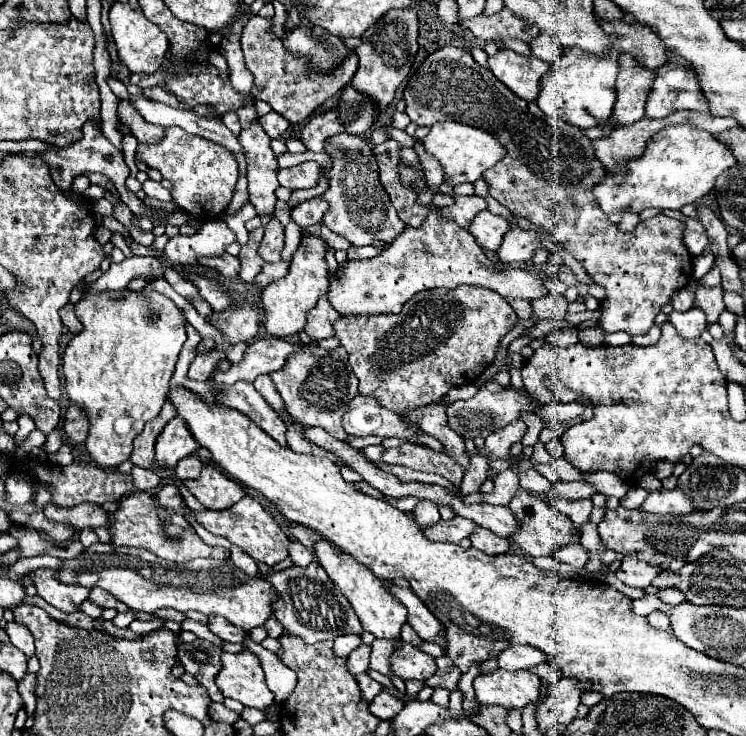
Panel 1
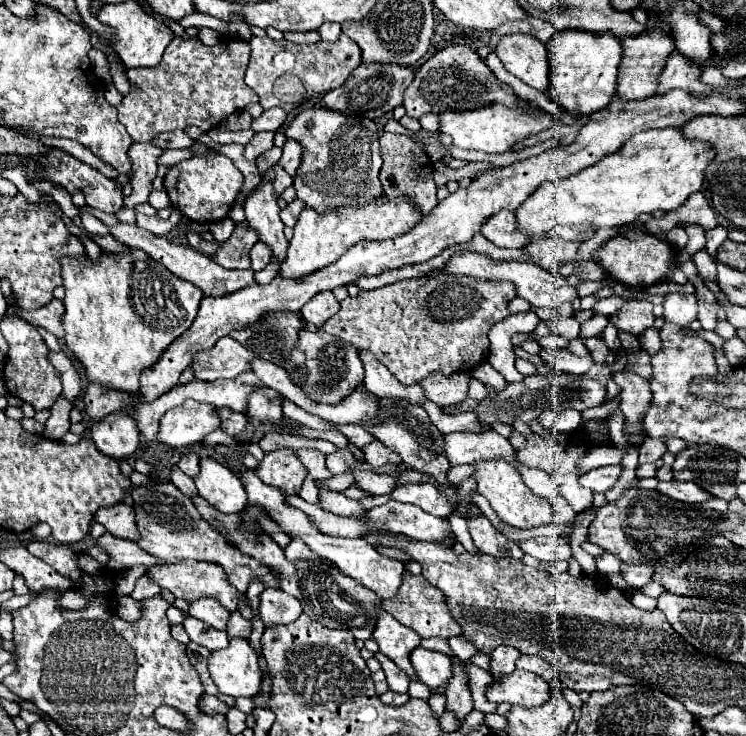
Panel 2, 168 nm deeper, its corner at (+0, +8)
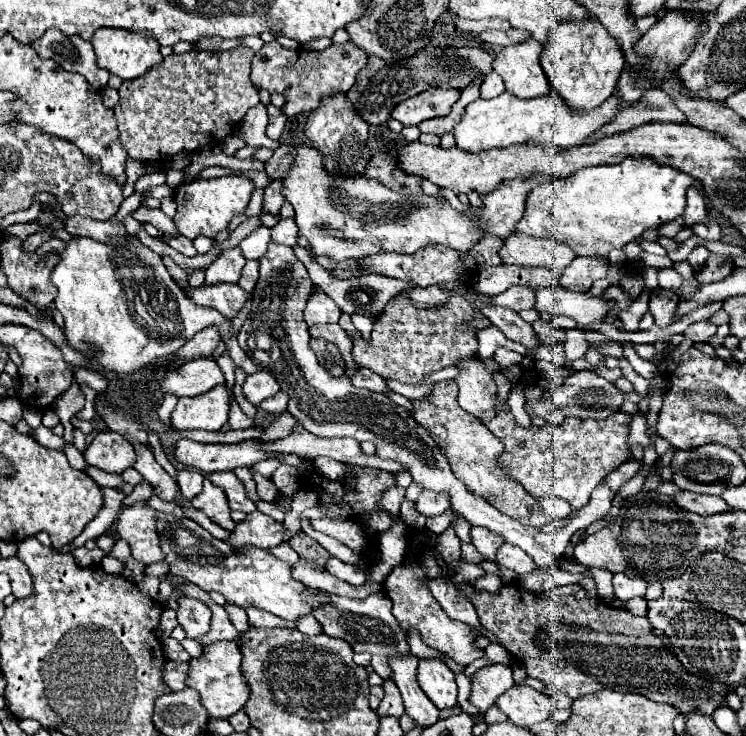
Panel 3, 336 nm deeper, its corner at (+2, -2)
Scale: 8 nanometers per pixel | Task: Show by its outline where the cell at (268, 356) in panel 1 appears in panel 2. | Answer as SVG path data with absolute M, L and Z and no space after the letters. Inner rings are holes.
M222 337L214 349L198 351L192 359L192 369L196 379L216 381L216 379L234 379L250 371L250 361L258 357L254 351L242 347L232 337Z

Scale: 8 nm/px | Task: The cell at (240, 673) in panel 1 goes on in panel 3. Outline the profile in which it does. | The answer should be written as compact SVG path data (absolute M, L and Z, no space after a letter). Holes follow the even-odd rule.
M236 641L210 643L204 647L204 655L188 661L190 671L188 671L186 687L196 689L200 693L200 701L204 703L204 709L208 711L210 719L228 719L246 705L250 691L240 671L240 661L242 661L242 653Z

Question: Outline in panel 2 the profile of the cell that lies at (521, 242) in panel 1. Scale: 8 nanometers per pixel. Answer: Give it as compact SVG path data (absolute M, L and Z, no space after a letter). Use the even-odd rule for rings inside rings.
M680 127L638 133L626 141L622 149L578 171L574 177L542 183L524 205L516 209L518 231L534 237L558 225L574 229L622 227L636 221L640 213L652 213L656 209L674 211L692 193L700 191L704 171L712 159L714 147L704 141L690 141Z

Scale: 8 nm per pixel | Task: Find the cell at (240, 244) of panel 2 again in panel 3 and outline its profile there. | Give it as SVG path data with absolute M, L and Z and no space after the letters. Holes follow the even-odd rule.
M230 249L222 253L208 269L206 269L206 285L216 285L216 283L238 283L240 271L244 267L246 259L242 257L242 251Z

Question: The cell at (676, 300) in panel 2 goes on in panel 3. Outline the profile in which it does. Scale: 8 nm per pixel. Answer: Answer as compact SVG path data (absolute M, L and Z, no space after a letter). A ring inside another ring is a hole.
M660 287L652 289L648 309L650 309L650 313L654 315L654 323L660 325L660 327L670 325L670 323L674 321L676 303L678 303L676 297L672 297L672 295L670 295L670 297L668 297L668 295L660 295Z

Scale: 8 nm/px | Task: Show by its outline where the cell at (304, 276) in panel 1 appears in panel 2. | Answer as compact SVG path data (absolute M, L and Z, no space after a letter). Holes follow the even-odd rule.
M382 197L378 203L360 205L360 207L342 207L342 209L326 211L322 215L316 213L314 209L306 207L300 213L298 223L294 227L294 237L290 239L286 259L280 265L280 277L284 277L284 279L308 277L314 271L324 269L324 267L332 265L334 261L338 261L346 253L346 249L352 247L354 243L358 243L362 239L378 239L380 241L380 239L408 233L420 219L422 219L422 215L408 203L406 197L400 197L394 201Z

